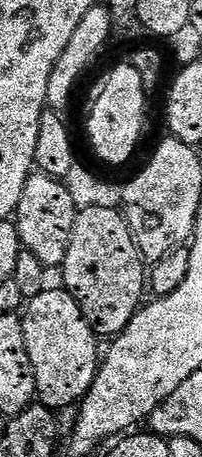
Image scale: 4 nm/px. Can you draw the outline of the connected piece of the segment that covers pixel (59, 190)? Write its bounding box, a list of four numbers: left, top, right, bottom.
[17,171,77,267]

